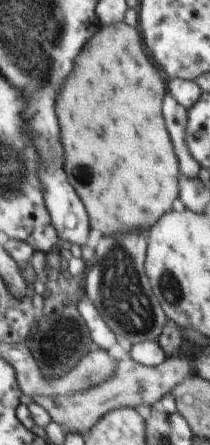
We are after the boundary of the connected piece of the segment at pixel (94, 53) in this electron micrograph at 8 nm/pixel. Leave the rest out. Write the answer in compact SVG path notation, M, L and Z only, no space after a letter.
M124 21L111 24L111 26L101 26L101 30L81 50L79 58L75 60L75 68L71 70L69 78L63 82L63 88L61 88L61 92L57 94L57 100L55 100L55 112L57 112L57 120L59 120L59 128L61 128L61 142L63 142L63 148L65 148L67 178L69 178L71 186L75 188L75 192L79 194L79 198L83 200L85 208L87 208L90 230L100 231L103 236L119 236L119 234L127 234L129 230L147 232L148 228L151 228L159 218L163 217L163 214L173 210L173 202L179 198L179 178L181 176L179 160L171 138L167 134L163 114L161 114L161 102L163 102L163 96L167 91L166 82L161 78L161 72L147 58L143 47L139 30L125 24Z

